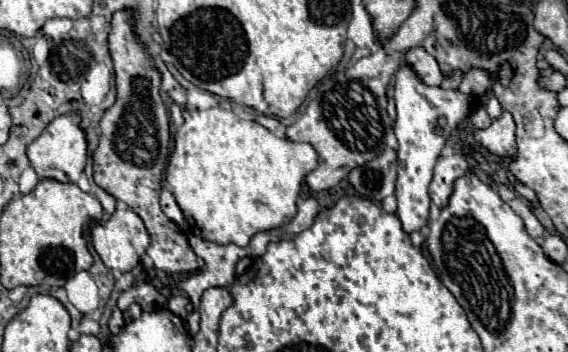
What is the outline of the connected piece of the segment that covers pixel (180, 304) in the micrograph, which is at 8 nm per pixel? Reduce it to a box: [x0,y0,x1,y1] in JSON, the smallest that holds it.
[169,296,189,318]

